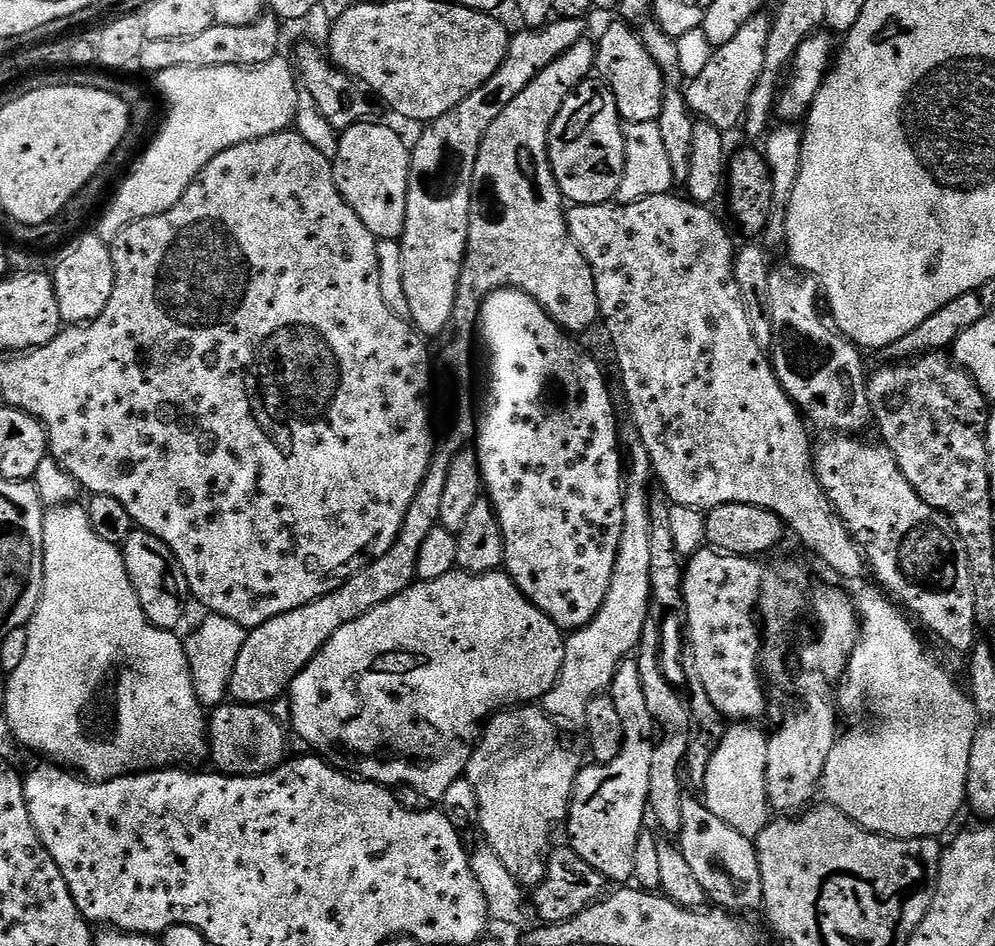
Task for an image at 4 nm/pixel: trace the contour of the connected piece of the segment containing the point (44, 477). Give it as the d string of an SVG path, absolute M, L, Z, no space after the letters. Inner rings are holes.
M51 458L38 466L34 483L40 500L48 509L44 513L44 589L40 595L40 601L36 607L36 613L28 621L28 641L26 642L26 658L22 658L22 666L14 670L7 677L8 693L3 711L8 711L8 724L12 732L28 748L36 752L45 752L45 757L83 774L90 780L113 780L119 776L131 776L137 772L147 772L157 768L169 766L188 766L191 760L202 757L208 750L208 738L206 735L206 712L200 709L200 704L215 706L223 704L228 692L228 683L234 670L234 662L246 642L248 632L238 622L230 622L230 618L222 618L215 614L205 615L205 620L188 636L188 641L183 644L176 637L175 631L154 626L146 618L142 610L142 602L138 602L138 594L128 577L123 551L117 545L98 538L90 526L87 507L76 504L68 504L78 493L76 480L66 471L57 460Z

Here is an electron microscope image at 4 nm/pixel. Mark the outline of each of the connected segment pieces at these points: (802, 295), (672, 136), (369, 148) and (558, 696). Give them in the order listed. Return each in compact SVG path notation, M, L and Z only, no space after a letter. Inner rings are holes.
M785 262L771 269L768 274L767 317L772 321L772 335L784 347L788 355L788 368L792 376L784 376L782 383L789 395L809 417L813 416L820 424L829 424L840 434L860 434L873 419L874 407L868 395L869 373L864 373L864 356L857 345L853 344L827 315L820 313L816 305L818 284L811 275L805 274L791 263Z
M649 22L645 28L639 29L640 41L646 46L646 50L664 75L664 102L662 104L662 114L654 123L662 134L662 142L666 145L666 154L670 154L670 166L674 170L676 184L687 185L690 174L690 153L694 150L694 126L697 121L694 119L694 112L688 109L688 104L684 101L684 92L680 89L680 83L684 80L684 72L680 69L682 53L678 50L676 40L667 36L660 25Z
M365 122L343 129L339 133L340 141L336 144L336 156L332 160L334 182L342 194L342 198L358 214L364 217L364 208L376 208L384 196L380 192L388 192L388 188L396 188L396 180L400 180L400 160L404 160L404 177L410 178L412 154L409 141L404 141L392 128L384 124Z
M650 514L644 516L644 520L628 520L628 528L622 528L622 542L618 550L610 590L606 594L606 602L602 602L598 614L594 614L589 624L575 629L564 641L564 661L560 676L556 680L556 685L542 697L543 711L561 725L583 726L586 722L586 706L612 683L620 663L637 651L643 634L643 626L646 624L650 605L653 603L650 582L650 538Z

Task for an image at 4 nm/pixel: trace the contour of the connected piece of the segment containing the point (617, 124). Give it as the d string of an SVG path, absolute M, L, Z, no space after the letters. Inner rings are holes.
M589 78L583 80L577 88L568 93L568 97L562 102L562 110L558 110L558 118L550 126L548 135L548 161L554 170L554 178L560 187L561 197L572 204L607 204L615 197L616 191L620 188L620 183L624 177L624 167L626 166L626 150L624 149L624 129L620 118L620 111L616 105L614 94L608 88L608 85L599 78Z

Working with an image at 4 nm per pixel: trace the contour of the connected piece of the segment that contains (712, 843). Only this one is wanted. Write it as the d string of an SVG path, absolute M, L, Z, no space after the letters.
M685 793L681 800L681 830L678 846L697 875L709 899L717 906L735 912L756 911L763 905L761 867L758 866L755 841L734 830L710 811L697 795Z

